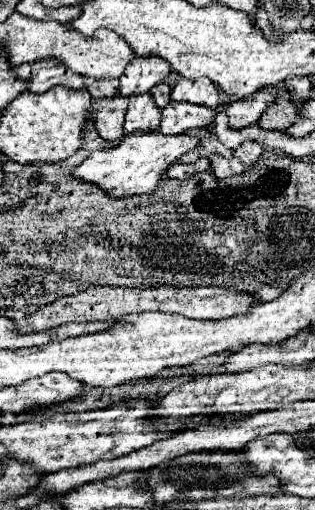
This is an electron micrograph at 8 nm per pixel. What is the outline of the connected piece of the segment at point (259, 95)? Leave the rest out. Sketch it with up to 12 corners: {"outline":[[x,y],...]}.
{"outline":[[256,92],[226,108],[234,130],[258,124],[268,106],[270,92]]}

